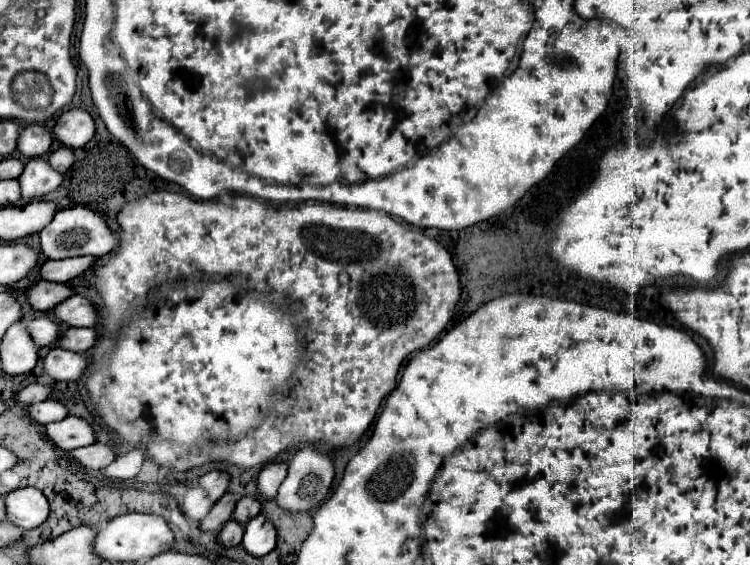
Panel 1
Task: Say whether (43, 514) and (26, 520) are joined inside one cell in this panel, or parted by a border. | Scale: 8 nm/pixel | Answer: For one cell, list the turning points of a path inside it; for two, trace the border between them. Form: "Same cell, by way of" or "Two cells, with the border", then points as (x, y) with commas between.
Same cell, by way of (34, 516)

